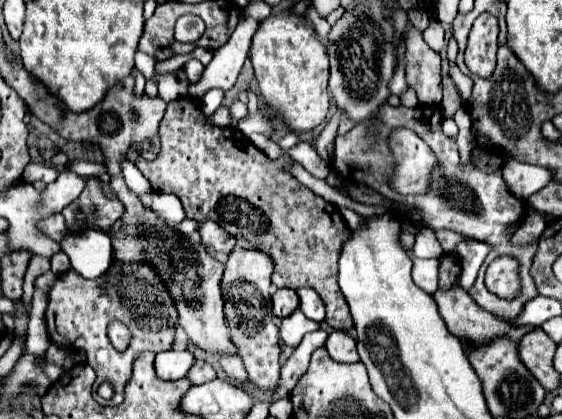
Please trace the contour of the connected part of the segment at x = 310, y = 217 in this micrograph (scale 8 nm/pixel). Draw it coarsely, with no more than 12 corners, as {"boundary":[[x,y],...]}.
{"boundary":[[195,97],[171,101],[157,159],[135,161],[187,217],[275,261],[349,329],[337,259],[349,227],[247,151]]}

